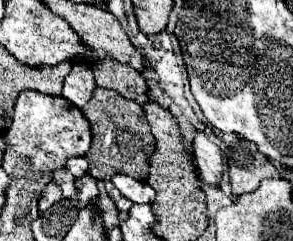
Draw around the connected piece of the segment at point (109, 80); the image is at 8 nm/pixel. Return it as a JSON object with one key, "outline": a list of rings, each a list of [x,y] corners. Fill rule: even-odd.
{"outline":[[[100,60],[92,64],[92,72],[96,78],[96,86],[116,90],[124,98],[136,98],[148,92],[148,84],[142,74],[130,66],[124,66],[116,60]]]}

